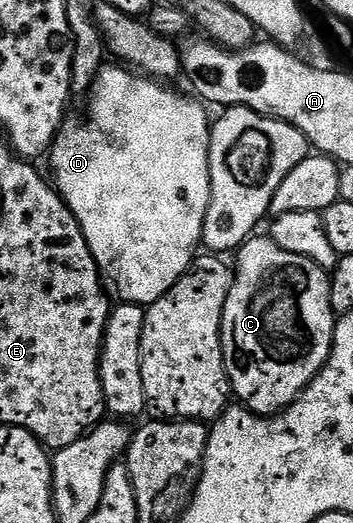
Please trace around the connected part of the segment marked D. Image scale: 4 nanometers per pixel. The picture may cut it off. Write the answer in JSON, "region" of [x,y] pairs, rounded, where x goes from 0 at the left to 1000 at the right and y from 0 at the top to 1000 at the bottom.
{"region":[[[289,126],[249,176],[252,228],[187,226],[133,310],[150,317],[156,363],[224,423],[289,535],[331,554],[340,577],[419,583],[450,576],[521,530],[572,470],[575,423],[592,398],[598,220],[592,228],[555,187],[499,182],[467,168],[476,164],[351,126],[309,126]]]}

